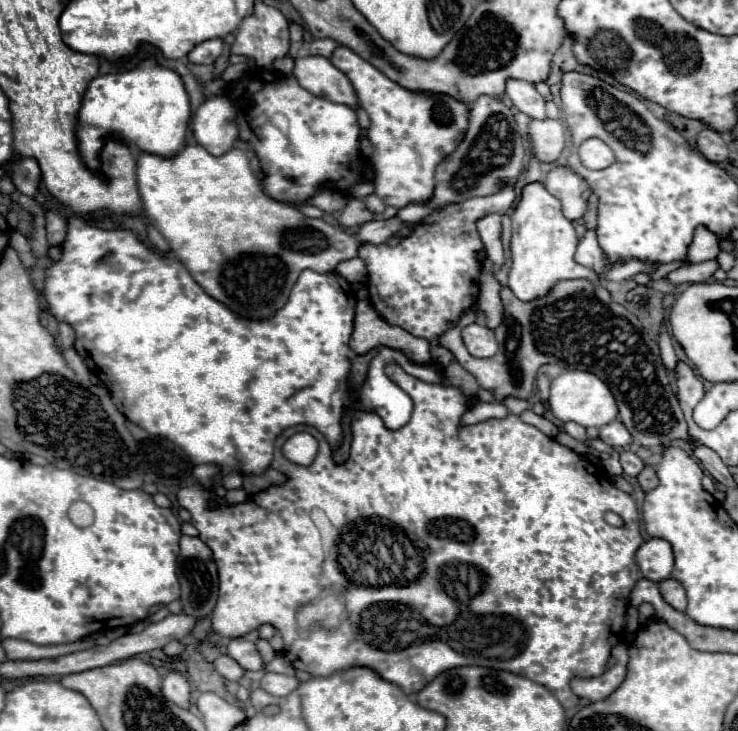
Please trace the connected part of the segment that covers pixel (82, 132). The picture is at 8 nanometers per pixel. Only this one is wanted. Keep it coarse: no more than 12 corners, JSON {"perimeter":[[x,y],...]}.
{"perimeter":[[145,58],[91,80],[79,152],[105,136],[169,158],[191,115],[181,76]]}

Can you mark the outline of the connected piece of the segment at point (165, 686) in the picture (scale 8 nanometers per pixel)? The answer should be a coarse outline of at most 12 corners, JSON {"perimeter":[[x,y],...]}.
{"perimeter":[[171,670],[161,682],[161,694],[189,706],[191,688],[181,672]]}

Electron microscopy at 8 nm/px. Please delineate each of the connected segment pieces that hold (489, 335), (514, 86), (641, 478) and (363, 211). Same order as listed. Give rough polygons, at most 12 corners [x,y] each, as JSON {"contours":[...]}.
{"contours":[[[473,322],[461,330],[469,354],[491,358],[495,334]],[[509,78],[505,94],[517,110],[547,118],[545,100],[531,82]],[[645,466],[635,480],[643,492],[657,484],[655,468]],[[349,200],[337,222],[359,226],[375,216],[363,206],[363,200]]]}

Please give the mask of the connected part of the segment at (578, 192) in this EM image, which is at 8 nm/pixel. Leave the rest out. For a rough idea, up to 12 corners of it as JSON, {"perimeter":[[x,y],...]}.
{"perimeter":[[555,166],[545,180],[567,220],[587,212],[583,178]]}

